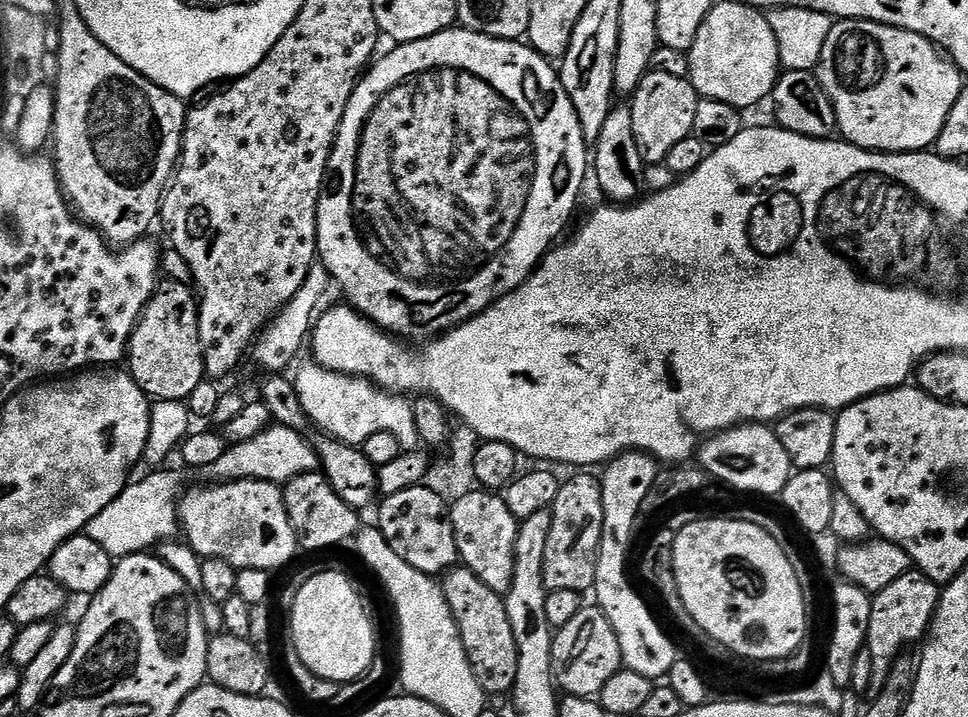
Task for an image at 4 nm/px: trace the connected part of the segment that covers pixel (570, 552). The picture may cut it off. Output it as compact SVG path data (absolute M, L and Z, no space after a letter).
M576 474L573 480L565 479L560 485L558 498L552 504L552 525L550 542L546 542L546 566L544 581L550 590L574 590L581 594L596 587L596 563L600 557L600 543L604 529L604 511L602 510L602 490L600 480L592 474Z

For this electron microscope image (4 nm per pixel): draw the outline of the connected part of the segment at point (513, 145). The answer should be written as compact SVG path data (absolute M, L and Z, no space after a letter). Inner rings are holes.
M453 26L446 32L439 32L430 38L422 38L418 42L396 44L393 49L393 52L386 53L380 61L377 59L361 75L360 79L357 80L356 89L350 94L350 102L346 106L346 114L342 114L342 122L336 131L336 141L328 159L326 183L323 192L320 193L320 201L318 202L318 210L316 211L316 251L318 253L319 263L324 264L328 273L332 275L335 287L337 289L340 287L344 291L344 296L348 299L345 301L351 307L355 308L361 316L371 320L377 328L384 329L385 332L391 334L393 337L403 338L408 342L428 342L443 333L452 331L452 329L458 327L460 324L465 324L468 320L474 319L475 316L482 314L494 302L498 302L498 298L502 298L506 294L518 290L518 286L522 286L532 277L532 273L536 271L540 261L548 255L553 245L565 235L565 233L563 234L564 223L571 218L572 211L576 208L576 199L579 198L580 191L584 188L584 175L587 172L589 175L590 172L590 144L589 141L584 139L582 126L578 122L578 114L574 110L574 106L562 86L557 69L553 65L551 68L548 65L551 63L527 43L521 42L520 40L496 40L492 36L483 36L480 32L470 32L463 26ZM364 96L380 96L380 101L373 106L372 113L369 114L368 121L365 124Z

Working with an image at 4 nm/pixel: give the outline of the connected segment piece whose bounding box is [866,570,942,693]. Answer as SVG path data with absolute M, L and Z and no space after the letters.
M913 570L902 574L902 578L890 582L886 590L872 596L866 650L872 659L873 693L882 690L892 669L892 663L900 657L900 653L911 649L911 644L919 645L927 637L932 619L936 616L936 608L940 604L941 591L941 585L934 583L925 572Z

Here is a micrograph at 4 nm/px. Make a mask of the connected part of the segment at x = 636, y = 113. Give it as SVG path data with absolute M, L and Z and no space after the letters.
M651 70L642 78L636 91L631 93L630 107L634 118L634 142L638 142L638 154L644 159L645 165L664 163L666 154L670 154L670 149L677 142L682 142L682 138L692 134L694 110L698 110L698 102L701 99L689 79L674 78L671 74L658 74Z

